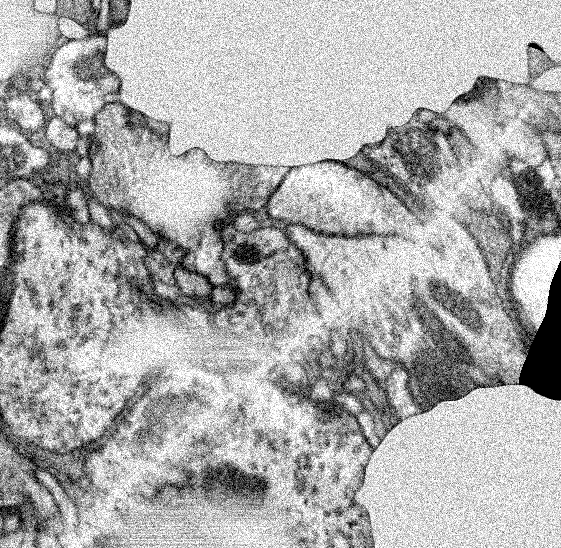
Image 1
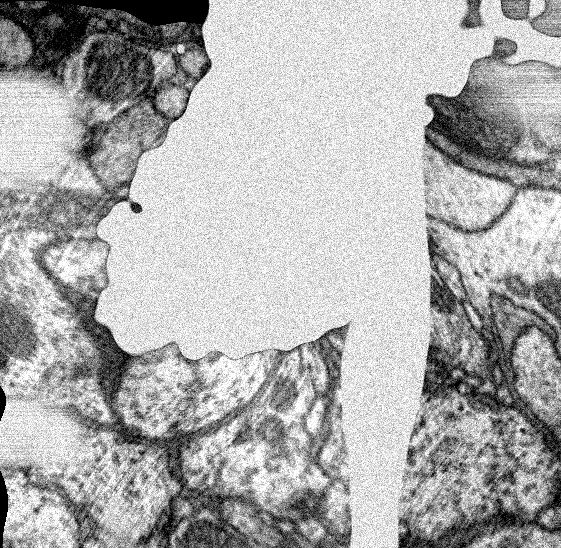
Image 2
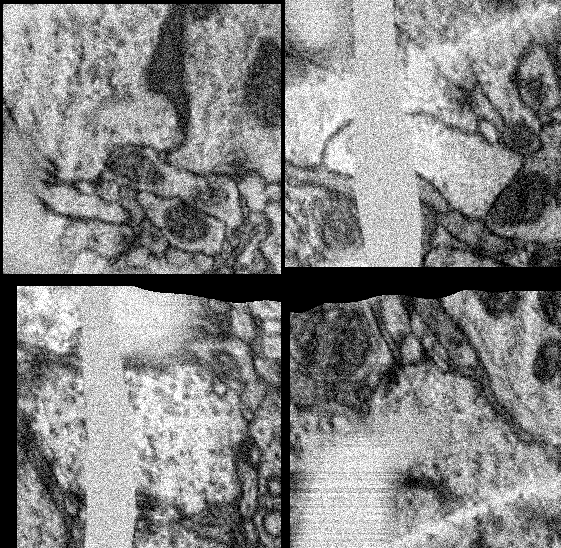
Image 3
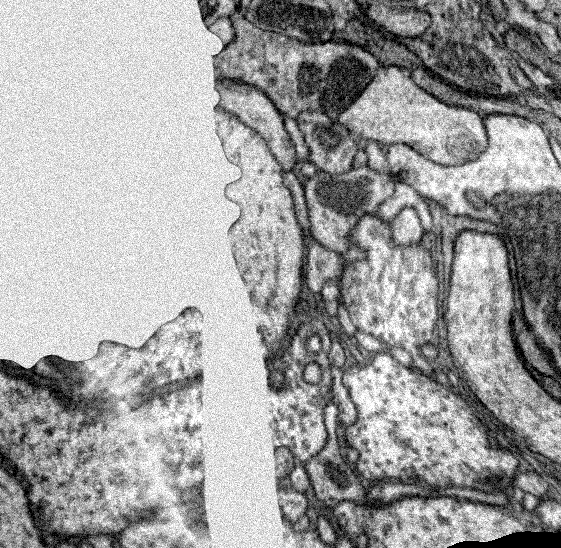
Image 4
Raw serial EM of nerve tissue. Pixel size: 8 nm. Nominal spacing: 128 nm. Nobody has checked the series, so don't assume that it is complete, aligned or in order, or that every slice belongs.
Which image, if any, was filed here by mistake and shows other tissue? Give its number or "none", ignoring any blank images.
none

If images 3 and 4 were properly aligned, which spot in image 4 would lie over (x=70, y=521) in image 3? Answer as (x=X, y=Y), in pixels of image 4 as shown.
(x=450, y=359)

